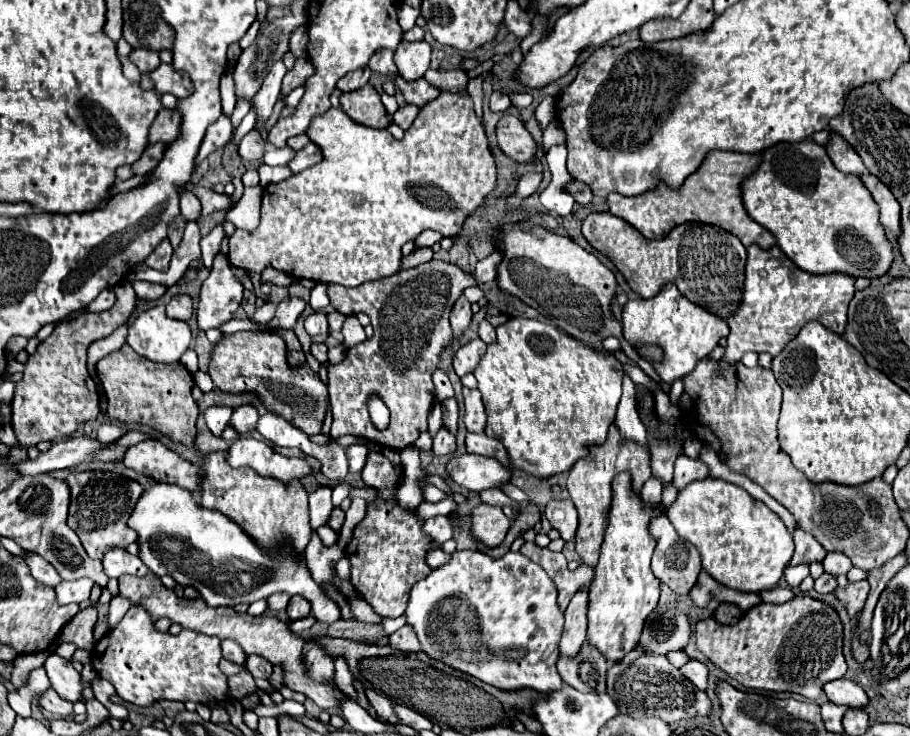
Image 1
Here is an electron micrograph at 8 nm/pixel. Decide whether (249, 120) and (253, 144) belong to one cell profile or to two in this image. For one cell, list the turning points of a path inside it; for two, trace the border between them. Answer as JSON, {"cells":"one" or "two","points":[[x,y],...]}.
{"cells":"two","points":[[238,147],[239,143],[241,143],[241,139],[243,139],[243,137],[245,137],[245,135],[247,135],[249,131],[254,130]]}

